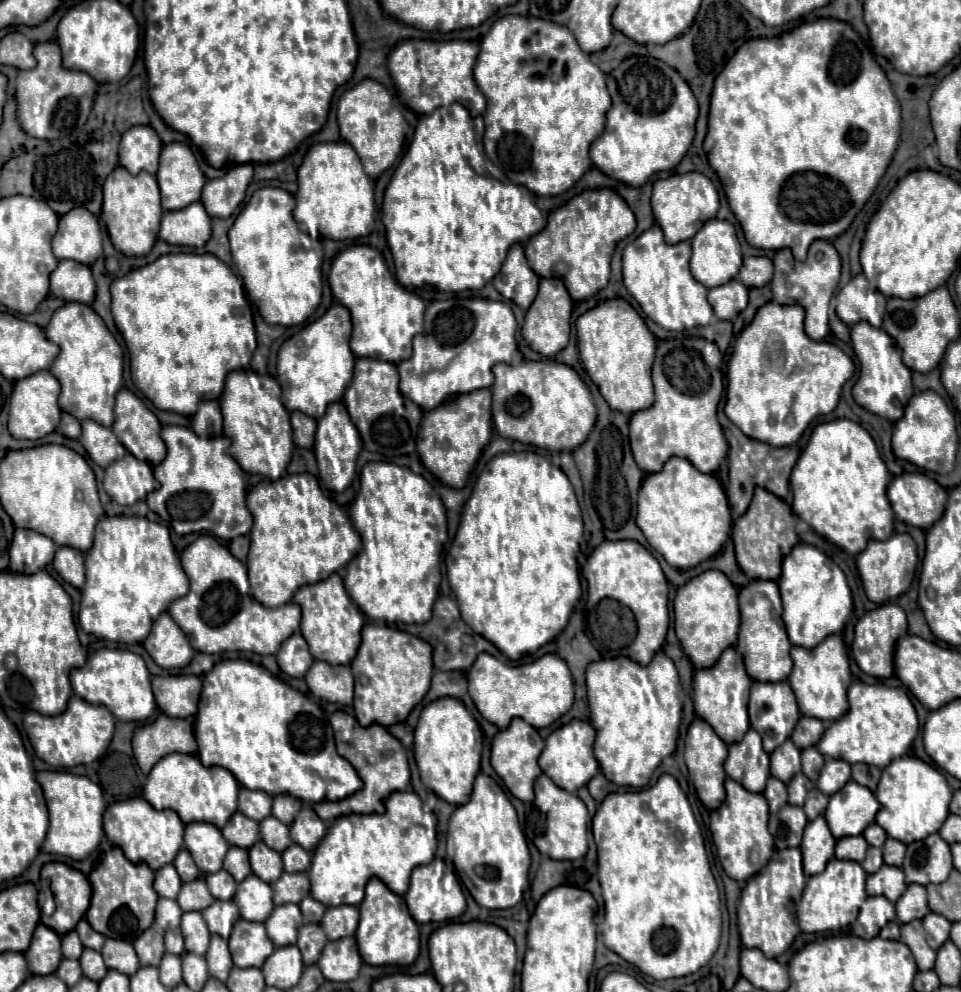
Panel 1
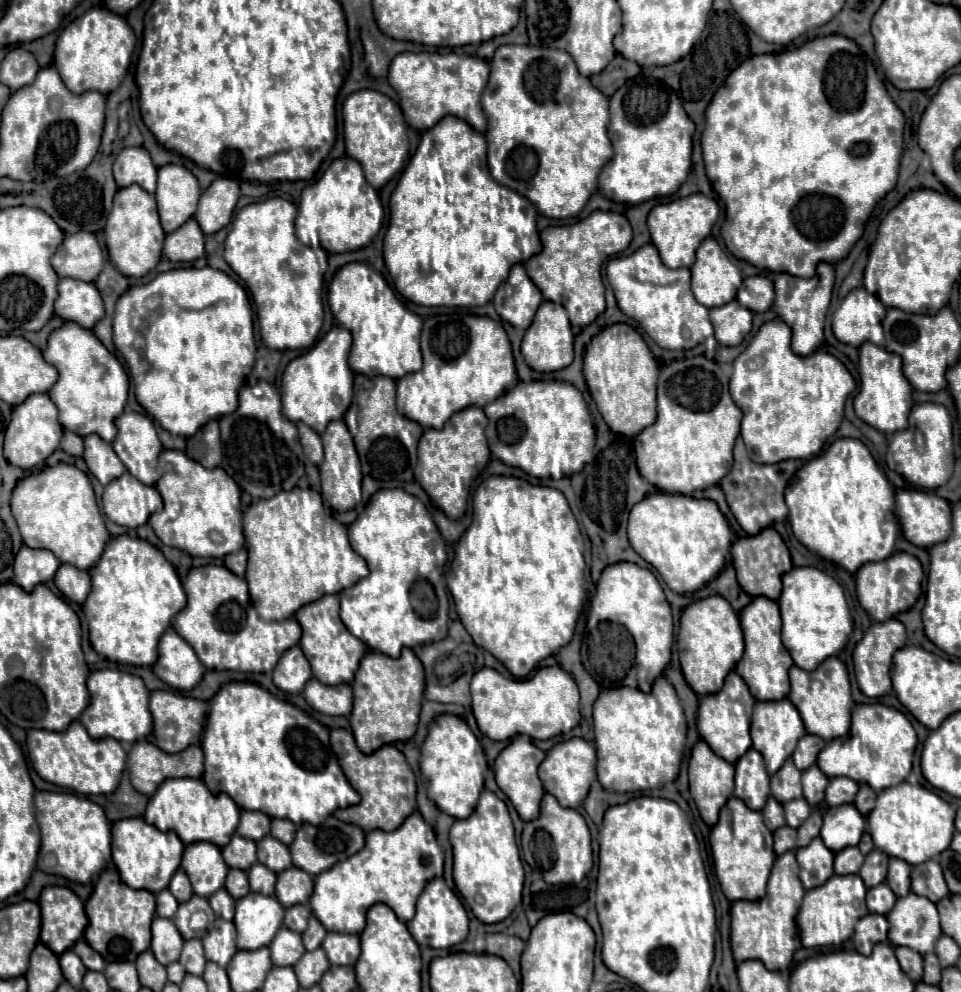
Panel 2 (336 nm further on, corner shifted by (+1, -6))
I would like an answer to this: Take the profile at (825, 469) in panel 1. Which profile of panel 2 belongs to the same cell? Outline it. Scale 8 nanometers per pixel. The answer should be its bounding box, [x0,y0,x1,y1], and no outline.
[785,439,899,573]

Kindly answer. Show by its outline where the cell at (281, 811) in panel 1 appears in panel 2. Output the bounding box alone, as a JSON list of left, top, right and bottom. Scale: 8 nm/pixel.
[271,819,295,845]

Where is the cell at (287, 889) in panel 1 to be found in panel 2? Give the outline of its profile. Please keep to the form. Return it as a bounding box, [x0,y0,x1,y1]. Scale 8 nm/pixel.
[283,905,311,933]

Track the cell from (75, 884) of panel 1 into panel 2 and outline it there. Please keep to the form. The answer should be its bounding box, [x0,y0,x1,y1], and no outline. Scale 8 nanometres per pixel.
[39,887,87,955]

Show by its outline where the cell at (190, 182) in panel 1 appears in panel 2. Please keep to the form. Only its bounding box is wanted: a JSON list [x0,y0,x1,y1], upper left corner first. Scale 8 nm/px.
[157,165,201,233]

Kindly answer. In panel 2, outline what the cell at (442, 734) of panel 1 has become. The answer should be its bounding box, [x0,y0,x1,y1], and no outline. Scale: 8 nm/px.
[421,715,485,819]

